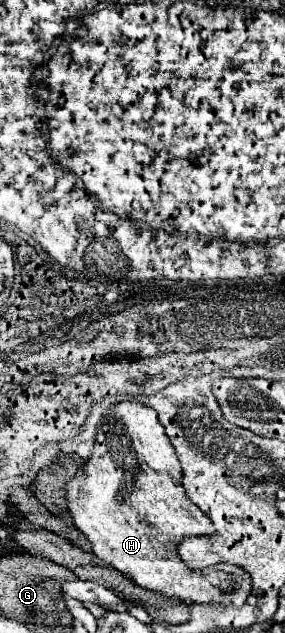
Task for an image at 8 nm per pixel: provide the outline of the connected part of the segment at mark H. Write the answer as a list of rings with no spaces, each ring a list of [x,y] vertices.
[[[120,402],[112,406],[98,426],[94,452],[86,460],[86,466],[80,466],[80,472],[74,476],[66,476],[64,484],[60,486],[62,490],[58,496],[60,504],[54,534],[66,536],[72,544],[76,544],[76,530],[80,530],[88,538],[92,554],[136,580],[140,588],[160,592],[168,598],[188,600],[204,606],[212,604],[218,608],[240,608],[248,598],[248,592],[252,590],[252,578],[242,568],[236,568],[234,564],[214,564],[212,568],[202,568],[202,572],[196,572],[180,560],[180,542],[192,536],[212,536],[214,524],[208,520],[208,516],[204,516],[204,512],[200,512],[200,508],[196,508],[196,504],[188,500],[182,486],[180,460],[152,408],[138,402]]]

